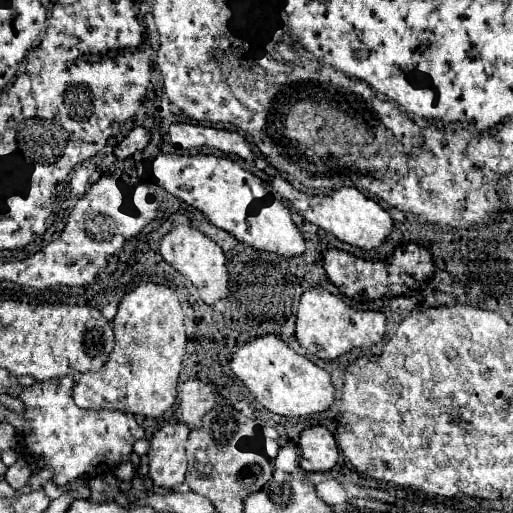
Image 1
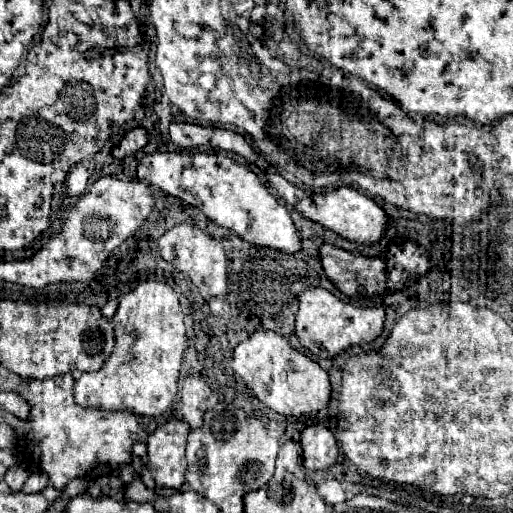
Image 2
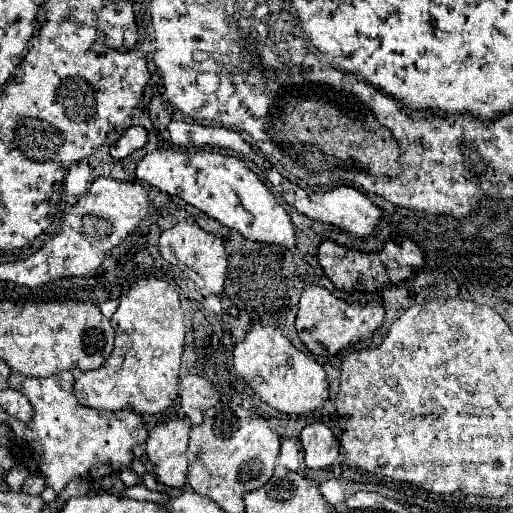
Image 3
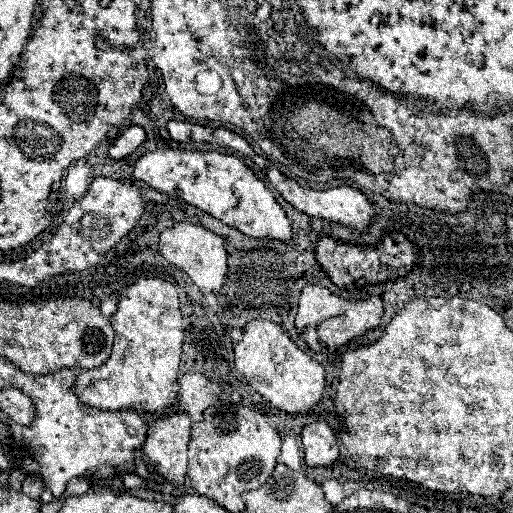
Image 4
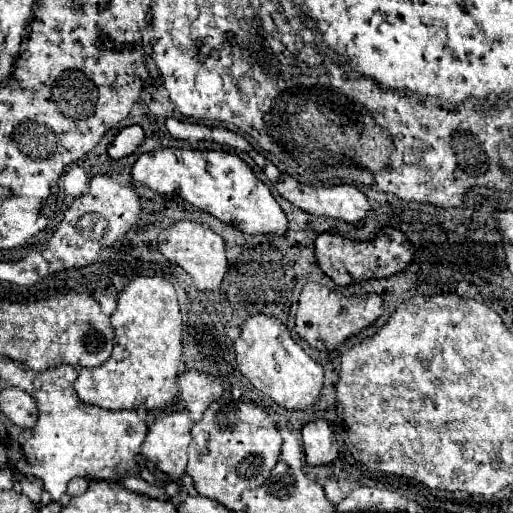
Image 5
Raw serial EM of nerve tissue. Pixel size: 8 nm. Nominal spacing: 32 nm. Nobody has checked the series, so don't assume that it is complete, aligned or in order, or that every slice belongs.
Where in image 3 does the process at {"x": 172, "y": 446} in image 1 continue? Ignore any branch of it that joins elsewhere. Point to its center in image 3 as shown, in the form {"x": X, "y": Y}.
{"x": 167, "y": 446}

